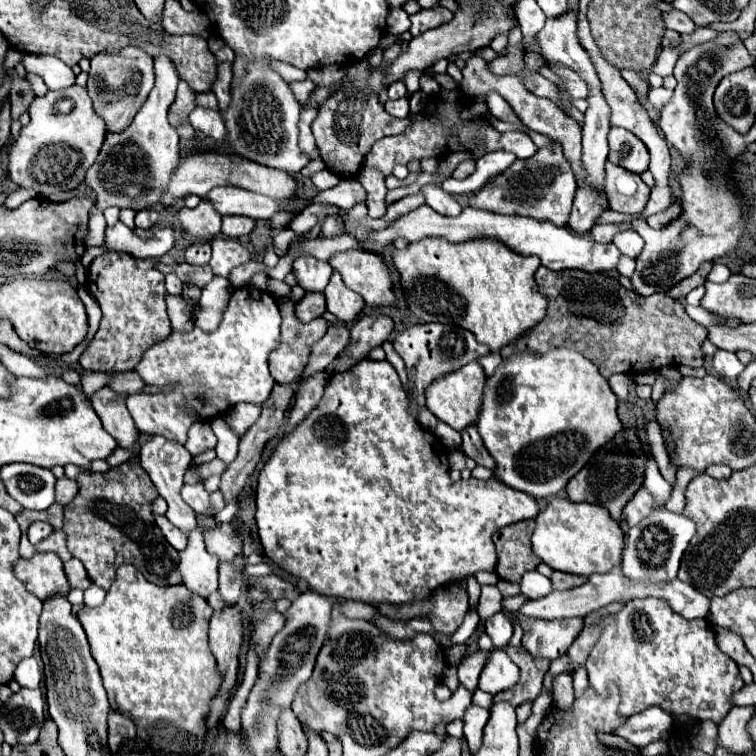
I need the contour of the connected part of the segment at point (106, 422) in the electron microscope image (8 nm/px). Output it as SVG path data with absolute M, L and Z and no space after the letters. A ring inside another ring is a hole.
M105 385L93 393L91 405L103 421L103 427L117 439L119 447L131 449L139 437L139 431L135 429L135 423L131 421L131 415L127 413L127 407L119 393Z

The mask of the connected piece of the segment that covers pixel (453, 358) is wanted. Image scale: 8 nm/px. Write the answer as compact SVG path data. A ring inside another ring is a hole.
M421 323L421 325L411 325L409 329L405 329L403 333L397 335L397 339L393 341L395 351L399 353L399 357L405 363L407 369L407 379L409 379L409 397L413 401L413 405L417 407L417 421L429 429L435 431L437 427L437 417L429 413L429 409L425 407L425 389L437 381L439 377L453 373L457 369L461 369L463 365L479 359L481 355L487 355L489 349L487 345L477 343L475 335L463 327L449 327L443 323Z

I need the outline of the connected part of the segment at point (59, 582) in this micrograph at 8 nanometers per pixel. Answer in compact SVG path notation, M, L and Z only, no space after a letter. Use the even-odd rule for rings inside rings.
M35 553L31 561L19 559L15 563L15 575L27 585L27 591L41 601L69 593L63 561L55 553Z

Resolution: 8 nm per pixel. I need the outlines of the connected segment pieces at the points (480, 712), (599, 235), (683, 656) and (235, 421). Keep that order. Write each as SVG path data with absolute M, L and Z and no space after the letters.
M477 705L467 707L467 713L463 715L463 731L465 731L471 751L479 749L479 741L483 737L483 727L485 727L487 719L489 719L489 709L483 709Z
M630 221L621 223L610 223L594 225L591 229L591 234L595 242L598 243L611 243L612 236L617 232L627 229L634 229Z
M631 599L619 613L609 615L603 623L603 633L591 655L587 659L587 675L589 687L607 697L607 683L619 685L621 705L617 715L629 717L633 713L645 711L651 705L661 707L669 715L689 715L697 721L713 721L721 723L723 717L733 707L733 693L743 687L743 679L739 675L737 663L731 661L717 645L715 633L707 619L685 619L675 613L663 599Z
M237 403L225 413L225 423L241 437L259 417L261 405L251 405L251 403Z

